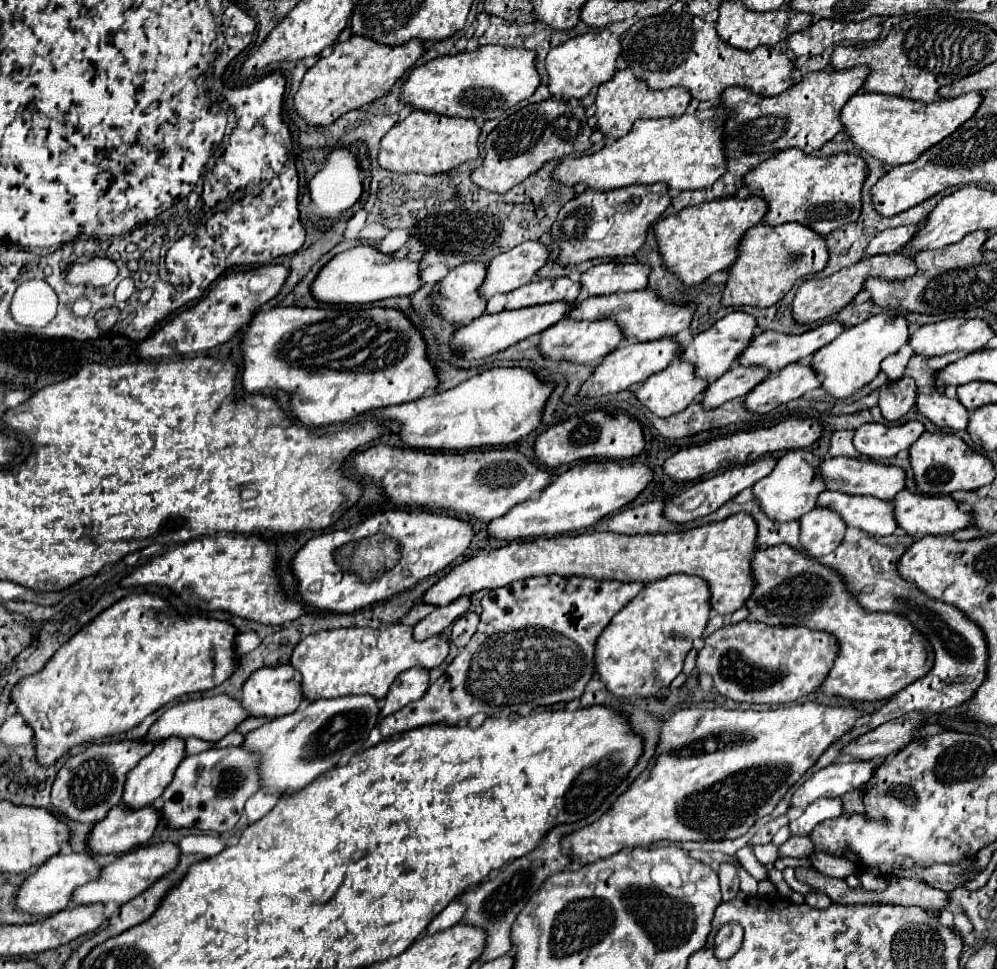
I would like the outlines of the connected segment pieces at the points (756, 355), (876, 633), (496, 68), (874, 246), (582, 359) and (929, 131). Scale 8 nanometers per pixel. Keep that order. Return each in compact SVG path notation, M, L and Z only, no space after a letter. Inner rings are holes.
M829 321L819 325L817 329L811 329L807 333L801 335L785 335L785 333L777 333L777 331L763 331L757 337L753 337L751 345L743 351L743 355L739 357L739 365L759 365L759 367L767 367L771 371L779 371L789 363L801 361L801 359L809 359L815 351L819 351L823 345L831 343L839 333L843 333L843 323L839 321Z
M789 545L759 549L753 557L753 577L757 577L755 589L745 605L751 611L749 619L767 625L803 625L809 629L829 631L837 637L839 655L829 677L821 685L827 695L841 695L851 701L887 699L899 693L905 685L917 681L917 677L925 677L925 673L929 673L933 667L933 649L929 649L929 641L925 641L925 637L921 637L921 633L917 633L917 629L913 629L905 617L899 613L869 613L867 609L861 609L857 599L849 593L849 589L845 589L841 577L813 557L807 557Z
M485 45L475 51L437 57L417 69L403 85L401 101L415 109L443 113L449 117L471 117L479 123L505 115L519 101L533 95L541 75L535 67L535 53L509 45Z
M903 225L895 229L885 229L881 231L867 247L867 255L881 255L881 253L895 253L901 251L917 233L919 225Z
M609 317L605 321L567 321L563 319L557 325L541 333L539 351L553 361L571 361L571 363L589 365L589 363L601 361L605 353L621 345L623 339L625 337L621 337L621 331L617 329L617 321L609 321Z
M855 93L841 111L841 123L845 133L855 141L857 147L883 161L887 167L915 161L929 147L937 145L943 137L951 135L959 125L965 123L981 105L981 93L967 93L955 99L943 99L937 103L921 103L897 95L881 93Z

